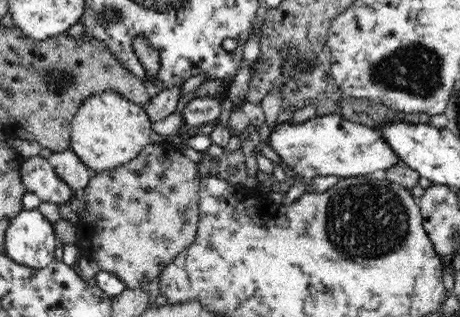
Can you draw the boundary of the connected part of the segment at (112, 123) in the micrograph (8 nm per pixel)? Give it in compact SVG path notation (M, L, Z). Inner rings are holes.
M107 89L82 101L70 121L70 149L95 173L125 165L137 157L149 143L151 123L143 106L121 97L116 90Z

